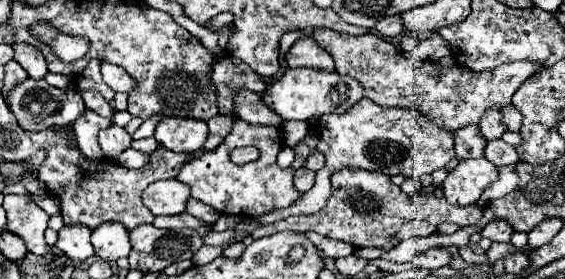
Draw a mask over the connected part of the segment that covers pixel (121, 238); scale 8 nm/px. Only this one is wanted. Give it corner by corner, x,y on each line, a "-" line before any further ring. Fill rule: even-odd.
101,224
91,234
91,244
95,254
105,262
117,262
119,258
127,258
131,252
129,232
121,228
121,224

